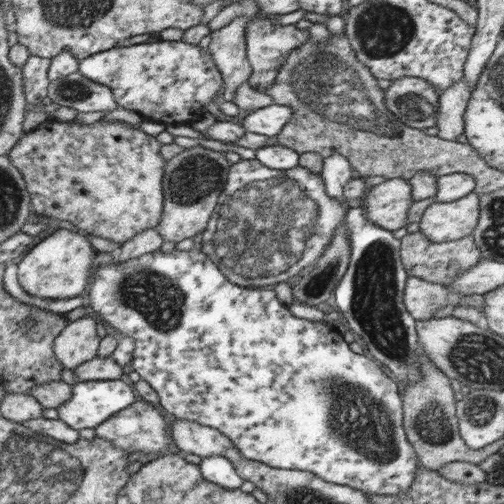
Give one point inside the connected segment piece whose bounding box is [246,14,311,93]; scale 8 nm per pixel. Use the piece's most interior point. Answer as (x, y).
(267, 43)

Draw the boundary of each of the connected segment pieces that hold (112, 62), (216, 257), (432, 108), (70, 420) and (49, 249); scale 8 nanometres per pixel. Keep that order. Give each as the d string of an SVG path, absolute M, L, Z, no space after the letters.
M155 41L114 47L82 59L80 74L108 86L122 109L136 111L144 120L166 125L192 124L223 85L224 78L209 48L183 41Z
M240 160L231 164L229 177L218 199L218 212L202 234L200 250L221 269L234 284L243 287L267 288L296 276L311 265L328 247L338 223L348 212L346 202L330 198L320 174L310 173L302 166L286 171L274 171L258 160Z
M418 77L394 80L385 90L385 107L404 125L414 129L434 127L438 106L436 86Z
M120 379L80 382L72 387L72 395L68 401L57 408L59 419L77 431L84 428L95 429L110 416L136 402L133 389Z
M55 227L52 235L32 248L17 264L17 278L20 286L32 296L50 298L50 300L74 298L88 284L92 258L94 250L82 234Z

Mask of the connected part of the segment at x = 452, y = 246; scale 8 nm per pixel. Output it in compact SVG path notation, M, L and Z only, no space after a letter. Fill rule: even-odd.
M422 232L407 234L401 239L400 256L408 277L418 277L442 285L452 283L457 271L466 271L484 258L472 236L438 243L428 241Z

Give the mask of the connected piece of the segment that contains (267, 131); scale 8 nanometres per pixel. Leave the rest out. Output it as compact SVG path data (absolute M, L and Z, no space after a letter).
M272 105L252 111L244 119L245 131L266 136L271 142L278 137L290 121L291 109L285 105Z

